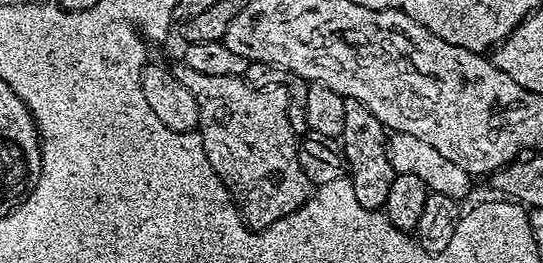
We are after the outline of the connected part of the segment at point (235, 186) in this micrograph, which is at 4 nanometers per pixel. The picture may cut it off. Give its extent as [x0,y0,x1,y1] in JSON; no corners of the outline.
[173,62,309,230]

